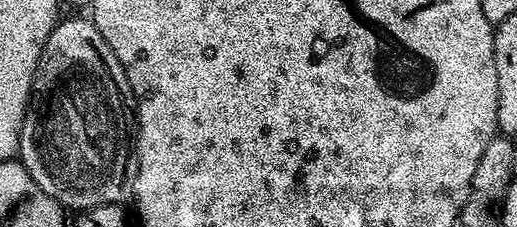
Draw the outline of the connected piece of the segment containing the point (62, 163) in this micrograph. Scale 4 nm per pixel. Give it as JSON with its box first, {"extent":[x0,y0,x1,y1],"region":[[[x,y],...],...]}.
{"extent":[18,18,138,208],"region":[[[89,18],[54,24],[34,74],[18,149],[32,181],[63,208],[131,202],[138,168],[136,104],[128,77]]]}

